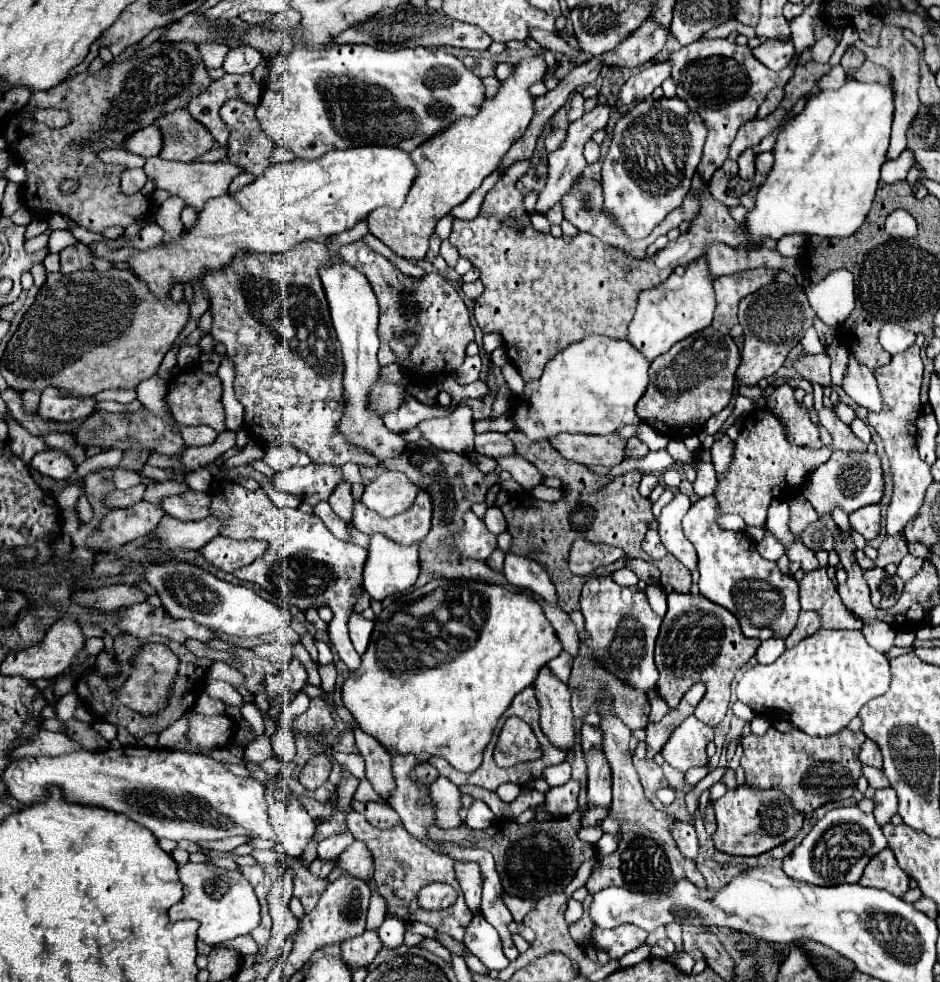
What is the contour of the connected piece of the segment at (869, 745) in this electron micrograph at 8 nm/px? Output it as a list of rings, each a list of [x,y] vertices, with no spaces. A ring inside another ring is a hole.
[[[866,739],[864,745],[860,747],[860,761],[872,767],[878,767],[878,769],[882,767],[882,753],[872,739]]]

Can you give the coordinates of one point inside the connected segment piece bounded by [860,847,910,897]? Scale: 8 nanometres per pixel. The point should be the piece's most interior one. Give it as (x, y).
(882, 872)

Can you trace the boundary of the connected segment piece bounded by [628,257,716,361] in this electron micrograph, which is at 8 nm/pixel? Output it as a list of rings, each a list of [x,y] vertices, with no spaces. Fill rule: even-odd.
[[[698,257],[686,267],[684,275],[680,277],[670,275],[662,287],[642,293],[636,315],[628,329],[630,343],[638,347],[638,351],[644,353],[648,361],[652,361],[658,355],[666,353],[676,341],[682,341],[684,337],[690,337],[692,333],[706,329],[712,323],[712,315],[716,307],[712,281],[714,277],[708,269],[706,257]]]

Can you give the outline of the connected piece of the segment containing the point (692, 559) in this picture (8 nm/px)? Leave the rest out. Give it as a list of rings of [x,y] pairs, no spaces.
[[[676,495],[676,499],[672,503],[668,503],[662,509],[662,515],[658,517],[658,533],[660,533],[660,539],[662,539],[664,547],[668,549],[668,553],[672,553],[690,571],[696,571],[696,567],[698,567],[696,551],[694,551],[692,543],[684,537],[682,527],[680,527],[680,521],[688,509],[690,509],[690,499],[686,495]]]

